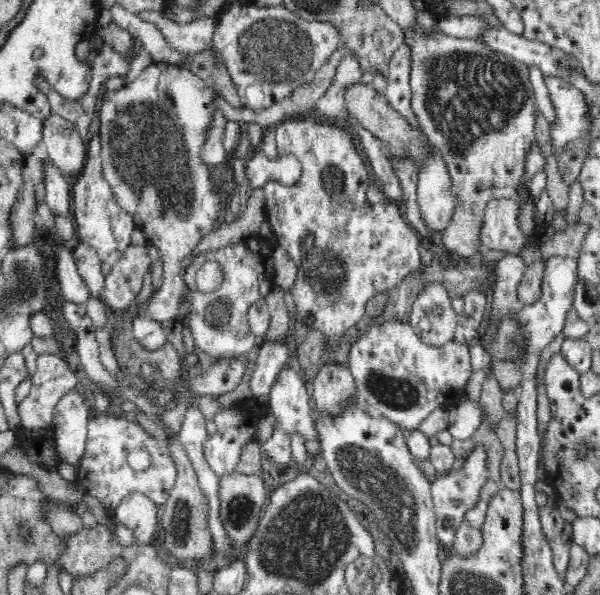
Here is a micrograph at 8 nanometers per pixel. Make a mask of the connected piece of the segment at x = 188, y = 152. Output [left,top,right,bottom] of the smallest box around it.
[97,62,221,322]

